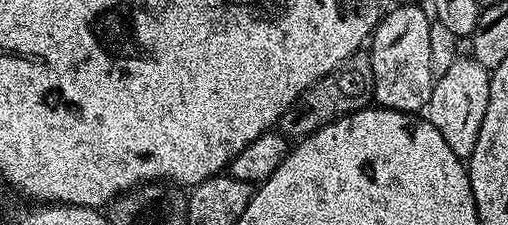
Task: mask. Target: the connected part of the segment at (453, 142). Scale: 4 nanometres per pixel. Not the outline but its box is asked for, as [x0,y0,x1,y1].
[425,58,491,159]

